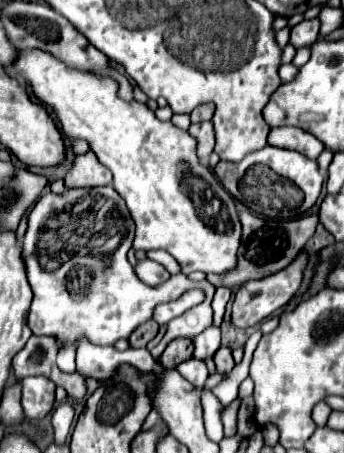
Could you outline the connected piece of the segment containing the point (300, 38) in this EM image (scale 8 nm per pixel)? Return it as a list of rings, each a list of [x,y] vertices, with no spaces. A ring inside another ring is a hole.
[[[318,18],[302,20],[300,24],[296,24],[290,30],[290,42],[288,44],[292,44],[296,50],[304,48],[304,46],[310,46],[310,44],[314,44],[314,40],[318,40],[318,30],[320,30]]]

